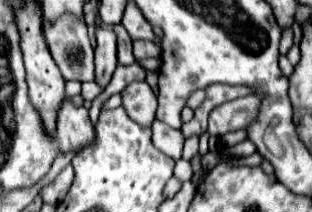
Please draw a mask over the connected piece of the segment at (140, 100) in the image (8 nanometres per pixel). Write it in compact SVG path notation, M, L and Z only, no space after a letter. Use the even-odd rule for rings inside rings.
M131 82L121 92L121 106L131 120L141 126L151 126L157 108L157 96L147 82Z

